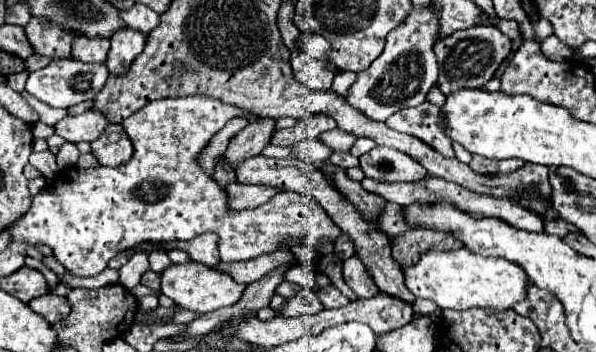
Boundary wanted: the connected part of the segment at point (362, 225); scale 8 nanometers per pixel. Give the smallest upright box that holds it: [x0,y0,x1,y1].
[235,154,415,302]

